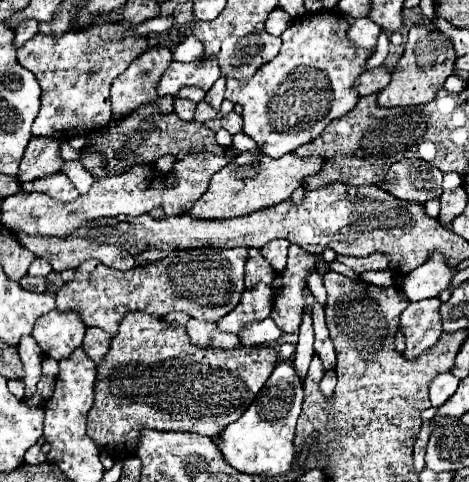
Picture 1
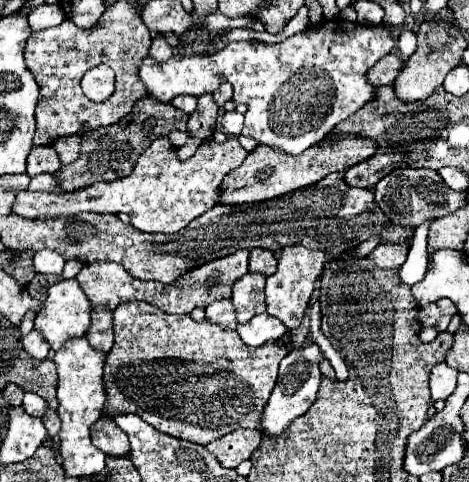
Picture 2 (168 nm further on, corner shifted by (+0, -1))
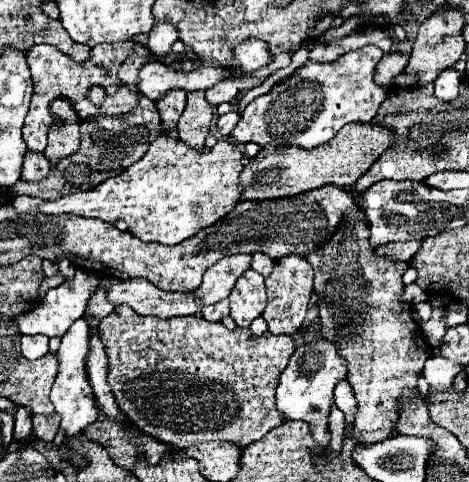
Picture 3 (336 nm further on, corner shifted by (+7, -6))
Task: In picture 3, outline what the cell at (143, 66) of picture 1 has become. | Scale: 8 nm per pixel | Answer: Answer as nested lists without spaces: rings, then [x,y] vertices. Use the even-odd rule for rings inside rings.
[[[165,20],[165,22],[155,22],[155,24],[153,24],[153,30],[149,32],[149,42],[147,42],[147,46],[149,46],[149,50],[151,50],[155,56],[163,58],[163,56],[171,54],[171,46],[173,46],[175,40],[179,40],[179,32],[177,32],[177,28],[173,26],[173,22],[169,22],[169,20]]]

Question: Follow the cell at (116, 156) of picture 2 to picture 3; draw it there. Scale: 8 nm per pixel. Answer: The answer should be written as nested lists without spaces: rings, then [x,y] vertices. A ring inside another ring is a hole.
[[[139,96],[139,104],[123,114],[123,116],[93,116],[87,120],[81,120],[81,144],[75,154],[59,160],[51,166],[51,172],[41,182],[25,182],[19,180],[11,188],[11,196],[37,196],[43,200],[55,200],[65,194],[77,192],[77,190],[91,190],[97,184],[105,182],[111,176],[121,174],[125,168],[135,164],[143,158],[149,144],[161,134],[159,130],[159,112],[155,108],[155,102],[151,102],[145,96]]]

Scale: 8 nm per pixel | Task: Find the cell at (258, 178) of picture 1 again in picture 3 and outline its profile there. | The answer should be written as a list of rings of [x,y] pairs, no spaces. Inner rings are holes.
[[[347,124],[327,144],[305,150],[299,146],[267,146],[263,148],[241,172],[241,184],[245,186],[243,200],[273,200],[297,196],[327,184],[339,188],[351,188],[373,162],[393,146],[393,130],[383,124]]]

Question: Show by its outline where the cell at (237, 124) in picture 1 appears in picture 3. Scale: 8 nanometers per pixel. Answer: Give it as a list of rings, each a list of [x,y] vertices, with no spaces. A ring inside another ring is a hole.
[[[231,110],[231,112],[223,114],[223,116],[219,116],[219,120],[217,120],[217,128],[219,128],[221,134],[229,136],[229,132],[235,128],[237,122],[239,122],[239,112],[237,112],[237,110]]]

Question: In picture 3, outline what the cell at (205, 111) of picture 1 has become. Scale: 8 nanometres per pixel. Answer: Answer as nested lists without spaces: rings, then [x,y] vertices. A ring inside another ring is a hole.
[[[203,90],[189,92],[187,94],[187,108],[177,124],[179,138],[191,148],[203,148],[205,138],[209,134],[211,118],[213,118],[213,108],[205,100],[205,92]]]

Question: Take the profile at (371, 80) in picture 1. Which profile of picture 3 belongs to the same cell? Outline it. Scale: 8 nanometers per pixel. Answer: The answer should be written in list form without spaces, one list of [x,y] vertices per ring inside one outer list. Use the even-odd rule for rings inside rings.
[[[393,50],[393,52],[385,54],[385,56],[381,58],[381,62],[377,64],[375,82],[377,82],[379,86],[389,86],[389,84],[393,82],[393,78],[395,78],[399,72],[405,70],[407,62],[409,62],[409,54],[405,54],[405,52]]]

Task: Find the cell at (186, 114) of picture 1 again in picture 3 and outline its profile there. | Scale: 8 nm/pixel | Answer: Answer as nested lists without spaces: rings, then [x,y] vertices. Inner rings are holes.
[[[169,90],[169,94],[165,94],[161,100],[157,100],[157,110],[161,114],[161,132],[163,134],[175,134],[177,130],[177,122],[185,110],[185,98],[187,92],[185,90]]]

